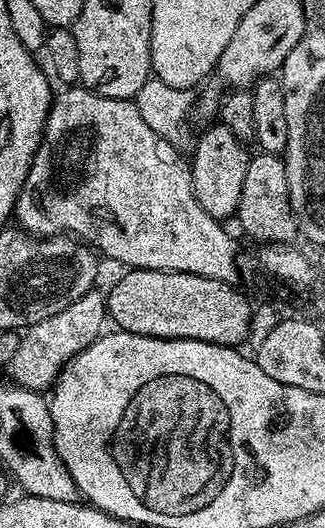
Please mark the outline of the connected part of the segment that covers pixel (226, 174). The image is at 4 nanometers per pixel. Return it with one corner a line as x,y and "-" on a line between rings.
223,123
212,125
200,137
192,157
190,153
190,164
192,166
192,186
194,187
194,199
211,217
223,219
236,213
238,203
242,199
242,183
246,183
246,167
250,156
249,150
244,150
245,142
237,138
230,127

